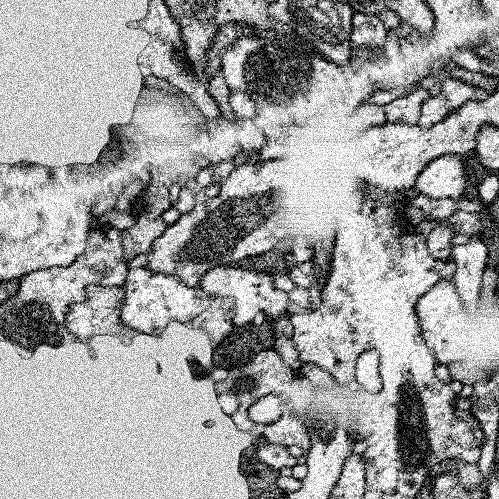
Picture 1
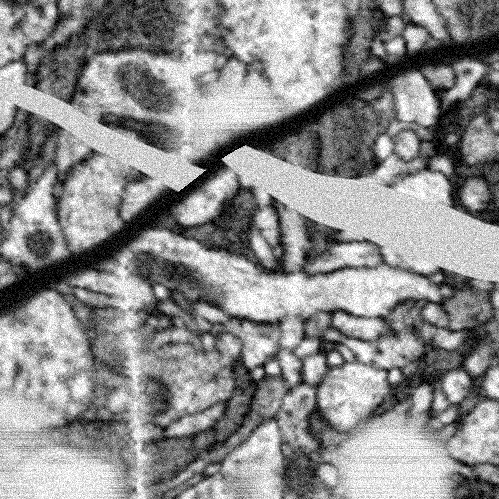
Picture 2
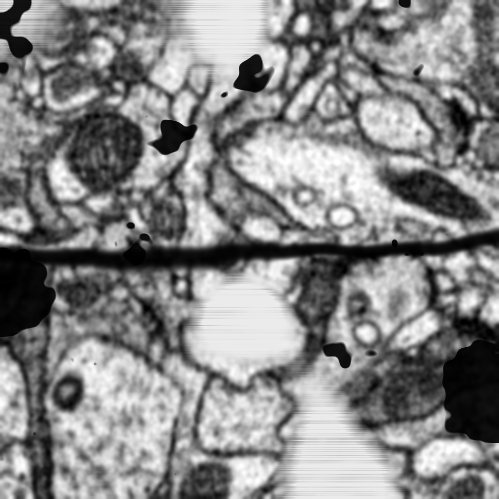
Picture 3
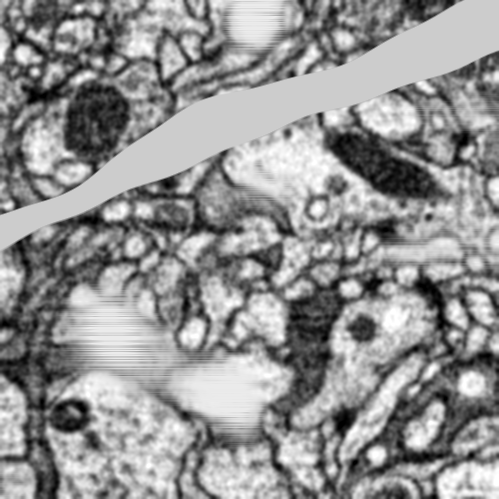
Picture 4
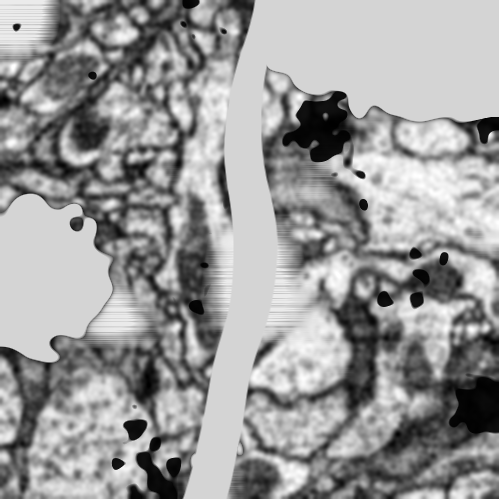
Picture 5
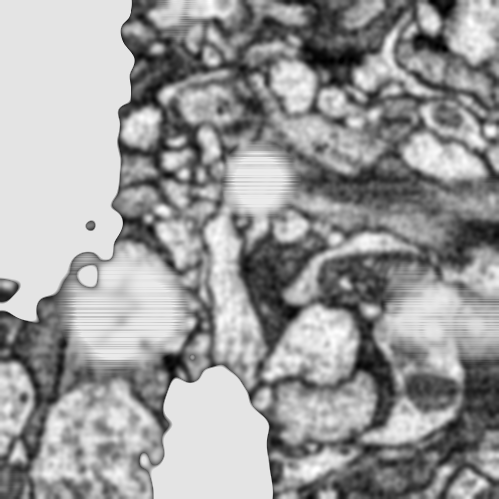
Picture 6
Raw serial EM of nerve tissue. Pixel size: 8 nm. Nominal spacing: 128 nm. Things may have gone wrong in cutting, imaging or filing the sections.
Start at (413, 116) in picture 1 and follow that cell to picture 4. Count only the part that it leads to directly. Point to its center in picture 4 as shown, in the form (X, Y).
(189, 43)

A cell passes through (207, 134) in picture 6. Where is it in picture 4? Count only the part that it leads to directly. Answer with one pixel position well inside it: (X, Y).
(171, 61)

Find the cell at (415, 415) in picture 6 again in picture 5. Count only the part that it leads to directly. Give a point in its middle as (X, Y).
(413, 344)

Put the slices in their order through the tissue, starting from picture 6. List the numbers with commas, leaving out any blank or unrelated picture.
6, 2, 5, 1, 3, 4

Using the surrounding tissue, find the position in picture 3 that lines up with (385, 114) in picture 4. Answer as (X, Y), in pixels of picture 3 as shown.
(379, 108)

